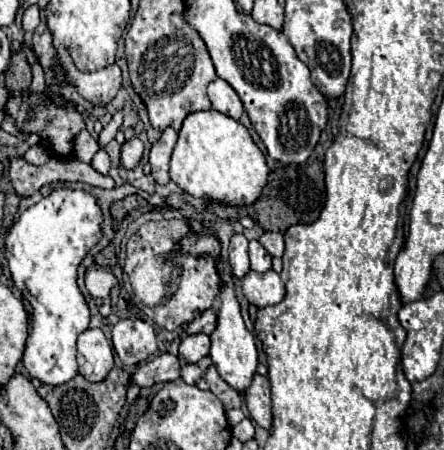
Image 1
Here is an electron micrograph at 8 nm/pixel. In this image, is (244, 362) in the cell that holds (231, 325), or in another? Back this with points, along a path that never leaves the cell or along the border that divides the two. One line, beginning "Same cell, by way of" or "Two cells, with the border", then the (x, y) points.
Same cell, by way of (241, 343)

